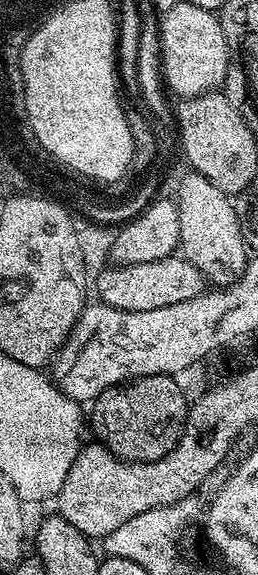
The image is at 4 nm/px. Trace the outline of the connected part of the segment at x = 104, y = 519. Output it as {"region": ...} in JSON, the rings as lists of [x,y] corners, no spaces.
{"region":[[[87,443],[69,469],[54,504],[57,504],[57,513],[82,535],[91,540],[108,538],[148,510],[171,506],[195,495],[195,491],[224,463],[192,444],[177,443],[168,456],[158,461],[127,464],[102,443]]]}

